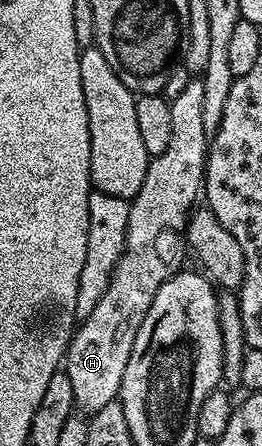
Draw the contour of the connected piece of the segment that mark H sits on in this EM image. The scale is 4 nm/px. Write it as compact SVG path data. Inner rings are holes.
M191 79L184 91L173 97L169 104L172 113L172 135L168 147L164 148L162 154L151 156L144 183L129 202L126 245L111 273L107 289L92 313L82 319L75 328L74 335L70 338L70 346L66 348L64 371L72 382L74 404L86 415L93 415L100 411L100 407L119 400L124 367L128 367L132 343L136 343L136 331L140 331L140 323L144 323L144 315L148 315L148 307L152 307L156 291L160 291L167 279L183 268L182 260L188 257L186 219L192 212L192 206L195 204L193 201L197 197L199 200L206 179L208 135L204 131L204 83L201 79Z

